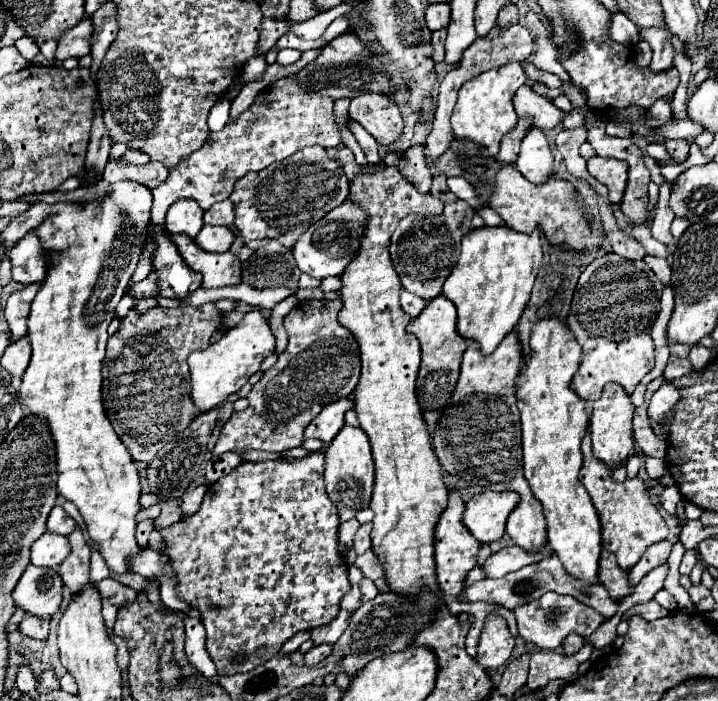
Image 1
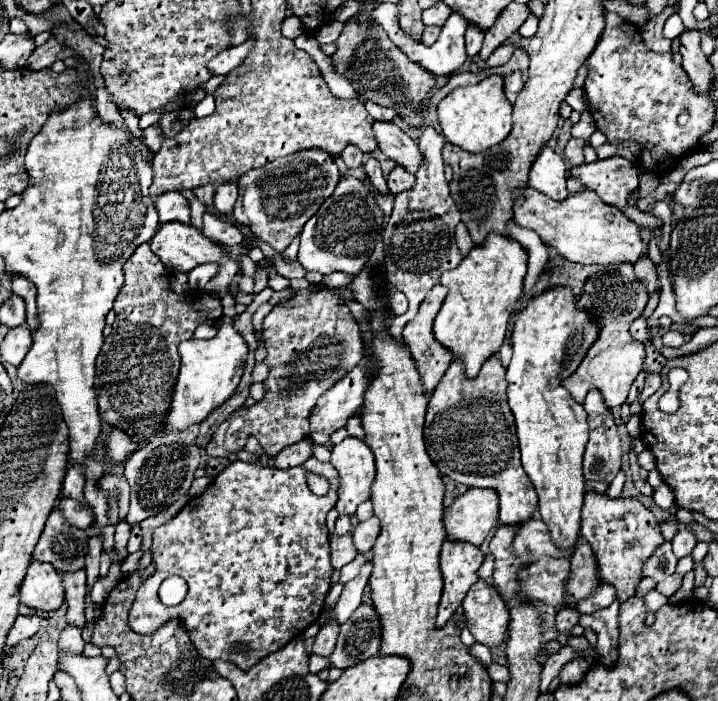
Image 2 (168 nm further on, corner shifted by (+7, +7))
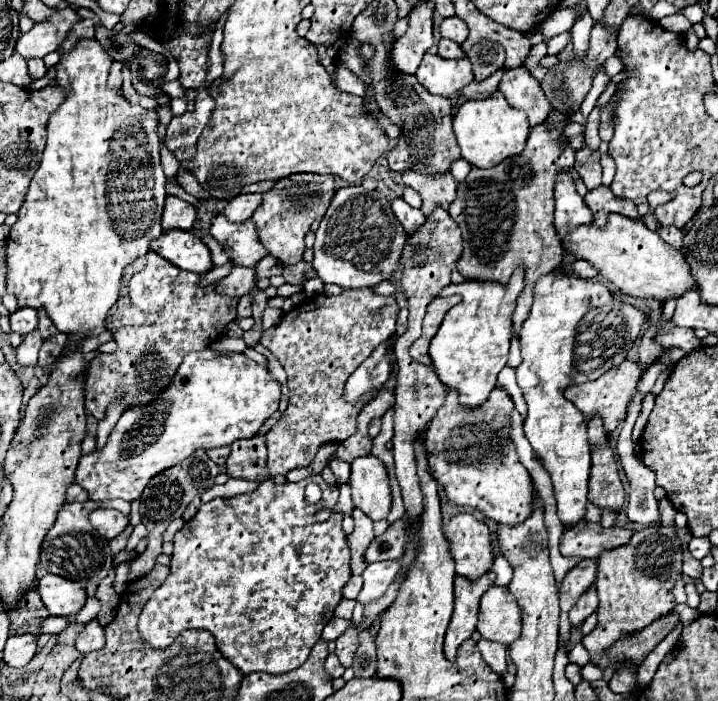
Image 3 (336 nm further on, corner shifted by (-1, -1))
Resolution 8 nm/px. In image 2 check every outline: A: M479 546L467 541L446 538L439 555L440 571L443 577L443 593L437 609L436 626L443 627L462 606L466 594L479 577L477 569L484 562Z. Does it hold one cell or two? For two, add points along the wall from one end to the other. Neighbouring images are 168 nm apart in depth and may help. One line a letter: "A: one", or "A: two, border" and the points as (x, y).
A: one

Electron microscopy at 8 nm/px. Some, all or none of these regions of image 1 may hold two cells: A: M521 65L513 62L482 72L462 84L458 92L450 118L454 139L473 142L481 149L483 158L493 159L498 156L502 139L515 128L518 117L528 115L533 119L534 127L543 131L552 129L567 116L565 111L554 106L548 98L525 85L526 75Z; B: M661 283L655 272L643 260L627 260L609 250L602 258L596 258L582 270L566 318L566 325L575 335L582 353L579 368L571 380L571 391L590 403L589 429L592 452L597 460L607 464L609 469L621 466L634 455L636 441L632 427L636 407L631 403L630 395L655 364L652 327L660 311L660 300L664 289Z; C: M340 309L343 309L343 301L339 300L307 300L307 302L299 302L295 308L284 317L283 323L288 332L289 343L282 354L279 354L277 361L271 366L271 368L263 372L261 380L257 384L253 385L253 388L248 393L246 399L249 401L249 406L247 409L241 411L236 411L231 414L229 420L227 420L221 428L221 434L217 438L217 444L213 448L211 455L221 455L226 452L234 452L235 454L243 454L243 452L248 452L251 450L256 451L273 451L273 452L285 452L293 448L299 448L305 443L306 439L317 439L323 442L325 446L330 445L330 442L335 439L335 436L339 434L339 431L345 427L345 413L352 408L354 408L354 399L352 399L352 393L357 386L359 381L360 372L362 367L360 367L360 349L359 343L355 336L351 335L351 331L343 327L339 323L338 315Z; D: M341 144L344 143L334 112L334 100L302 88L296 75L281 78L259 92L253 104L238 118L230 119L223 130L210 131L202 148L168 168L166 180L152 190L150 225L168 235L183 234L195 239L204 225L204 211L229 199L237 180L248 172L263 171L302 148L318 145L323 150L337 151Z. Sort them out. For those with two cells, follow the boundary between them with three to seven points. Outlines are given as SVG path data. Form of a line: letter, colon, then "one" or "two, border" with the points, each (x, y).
A: two, border (524, 85), (514, 93), (511, 100), (514, 111), (518, 116)
B: two, border (629, 395), (615, 381), (611, 381), (602, 388), (598, 398), (590, 403)
C: two, border (351, 397), (345, 396), (329, 403), (306, 426), (303, 432), (306, 438)
D: two, border (204, 210), (193, 199), (177, 199), (165, 212), (164, 225), (166, 231)

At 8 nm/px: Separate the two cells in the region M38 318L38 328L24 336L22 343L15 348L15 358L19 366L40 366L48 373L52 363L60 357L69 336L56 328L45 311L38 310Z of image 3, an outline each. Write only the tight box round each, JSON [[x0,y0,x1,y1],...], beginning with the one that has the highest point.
[[37,310,69,373],[15,328,42,367]]

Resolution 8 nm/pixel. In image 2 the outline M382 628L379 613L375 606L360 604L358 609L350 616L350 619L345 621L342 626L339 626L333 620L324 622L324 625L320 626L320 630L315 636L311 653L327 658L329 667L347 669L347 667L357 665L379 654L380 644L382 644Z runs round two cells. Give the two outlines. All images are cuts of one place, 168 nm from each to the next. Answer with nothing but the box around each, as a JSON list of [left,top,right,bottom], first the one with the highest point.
[[327,604,382,669],[312,620,339,658]]

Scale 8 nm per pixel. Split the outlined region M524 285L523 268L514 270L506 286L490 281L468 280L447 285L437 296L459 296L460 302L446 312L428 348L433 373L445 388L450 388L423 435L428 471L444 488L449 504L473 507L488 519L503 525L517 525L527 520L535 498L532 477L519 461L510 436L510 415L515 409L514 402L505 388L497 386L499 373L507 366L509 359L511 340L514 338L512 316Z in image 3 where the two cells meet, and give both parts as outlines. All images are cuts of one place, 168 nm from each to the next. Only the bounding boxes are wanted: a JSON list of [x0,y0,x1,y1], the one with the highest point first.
[[428,268,524,408],[423,386,535,525]]

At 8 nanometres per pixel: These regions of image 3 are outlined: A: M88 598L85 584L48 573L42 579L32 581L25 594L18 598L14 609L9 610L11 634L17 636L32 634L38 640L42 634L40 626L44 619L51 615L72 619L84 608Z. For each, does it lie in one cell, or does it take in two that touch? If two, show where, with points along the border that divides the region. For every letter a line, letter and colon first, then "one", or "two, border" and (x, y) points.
A: two, border (39, 580), (36, 587), (37, 592), (45, 608), (51, 614)

